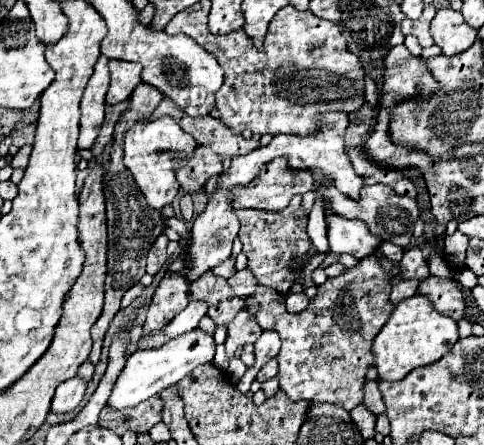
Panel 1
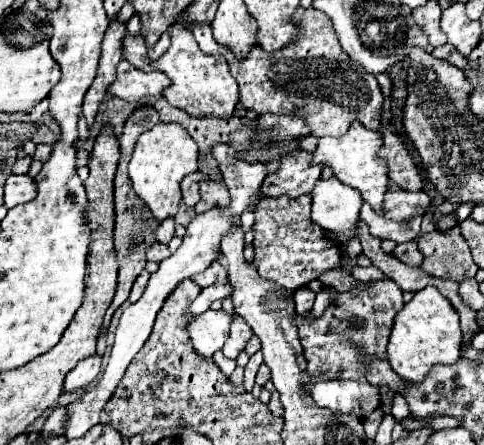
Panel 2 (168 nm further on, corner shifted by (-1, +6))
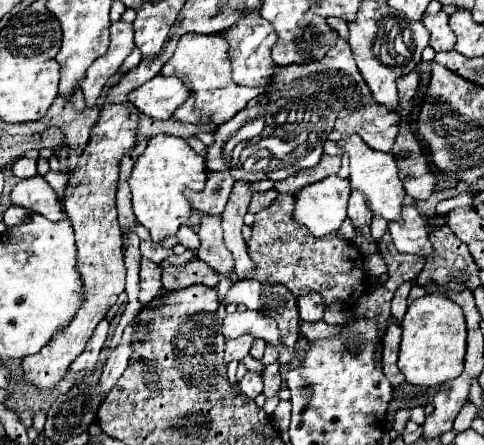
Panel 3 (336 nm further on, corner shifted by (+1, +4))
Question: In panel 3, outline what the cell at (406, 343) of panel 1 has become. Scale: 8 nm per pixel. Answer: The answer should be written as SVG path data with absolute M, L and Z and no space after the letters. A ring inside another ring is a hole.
M427 294L423 298L417 298L409 304L401 328L403 338L397 364L409 384L439 386L447 380L457 378L463 372L467 326L461 306L457 306L453 300L439 294Z

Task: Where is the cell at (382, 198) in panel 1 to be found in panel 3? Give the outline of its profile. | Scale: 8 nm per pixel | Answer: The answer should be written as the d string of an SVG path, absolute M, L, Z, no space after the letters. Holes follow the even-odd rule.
M403 206L403 226L399 222L391 222L389 232L399 252L417 256L429 256L433 252L425 220L413 206Z

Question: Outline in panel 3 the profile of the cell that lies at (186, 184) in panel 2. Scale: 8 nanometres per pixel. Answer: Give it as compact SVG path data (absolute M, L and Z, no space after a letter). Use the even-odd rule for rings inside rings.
M219 172L219 174L209 174L205 190L201 192L187 192L187 198L193 202L193 208L203 214L221 214L225 202L229 200L231 188L235 180L231 178L229 172Z

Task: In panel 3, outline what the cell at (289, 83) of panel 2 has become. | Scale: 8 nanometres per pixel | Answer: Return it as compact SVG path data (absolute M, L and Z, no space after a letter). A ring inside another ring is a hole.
M339 38L337 44L329 50L329 54L319 62L307 62L307 64L291 64L289 68L277 68L277 74L273 76L273 84L269 86L269 100L287 98L287 96L301 96L301 94L313 94L317 92L321 100L325 100L339 116L335 130L329 134L329 140L339 142L351 134L359 134L373 150L379 152L391 152L393 142L399 134L399 114L391 114L385 110L385 106L379 106L373 102L373 96L369 94L369 88L365 86L365 80L361 78L357 64L353 60L349 44Z

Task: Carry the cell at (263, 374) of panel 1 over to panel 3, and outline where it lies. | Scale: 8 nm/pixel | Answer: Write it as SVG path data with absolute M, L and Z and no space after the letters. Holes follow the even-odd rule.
M269 364L265 366L265 374L263 374L263 384L265 384L265 390L263 394L267 398L271 396L277 396L277 392L281 390L281 376L279 376L279 364Z

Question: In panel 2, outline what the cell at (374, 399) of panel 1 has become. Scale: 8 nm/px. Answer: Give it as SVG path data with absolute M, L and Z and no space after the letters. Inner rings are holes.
M401 394L393 396L393 400L391 400L391 414L393 414L395 420L407 418L407 404L405 404L405 398Z

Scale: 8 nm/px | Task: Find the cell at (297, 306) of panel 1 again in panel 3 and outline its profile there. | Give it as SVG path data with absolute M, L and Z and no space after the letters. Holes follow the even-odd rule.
M309 292L305 296L301 296L297 300L297 308L299 308L299 316L301 320L307 320L307 322L317 322L323 318L323 298L317 294L317 292Z

